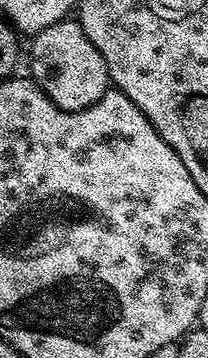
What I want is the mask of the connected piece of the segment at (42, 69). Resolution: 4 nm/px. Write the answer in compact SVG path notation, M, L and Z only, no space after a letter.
M66 19L59 23L51 23L51 27L39 31L32 37L30 45L33 46L30 49L28 46L27 49L30 69L28 72L33 80L40 85L41 90L51 99L51 103L55 103L60 109L79 111L91 107L111 88L107 63L103 59L103 55L99 55L95 43L91 43L91 39L87 39L87 31L83 31L80 20Z

